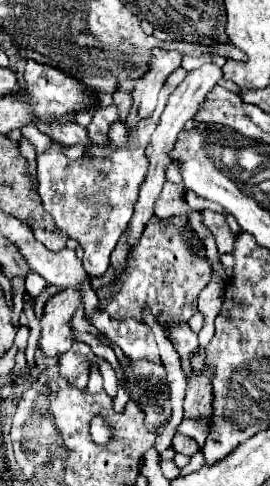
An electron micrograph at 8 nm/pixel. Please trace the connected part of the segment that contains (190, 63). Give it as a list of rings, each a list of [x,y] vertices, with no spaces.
[[[184,56],[184,58],[182,58],[182,68],[190,72],[190,70],[195,70],[203,64],[211,62],[212,58],[210,58],[210,56],[200,56],[200,58],[190,58],[190,56]]]

